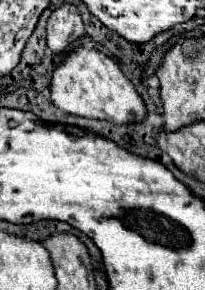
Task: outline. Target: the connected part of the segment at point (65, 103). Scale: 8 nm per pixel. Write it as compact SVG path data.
M83 46L73 50L53 72L51 102L67 114L93 120L107 120L111 124L143 122L147 116L143 98L137 94L135 86L121 72L121 68L103 52L95 48L87 50Z

